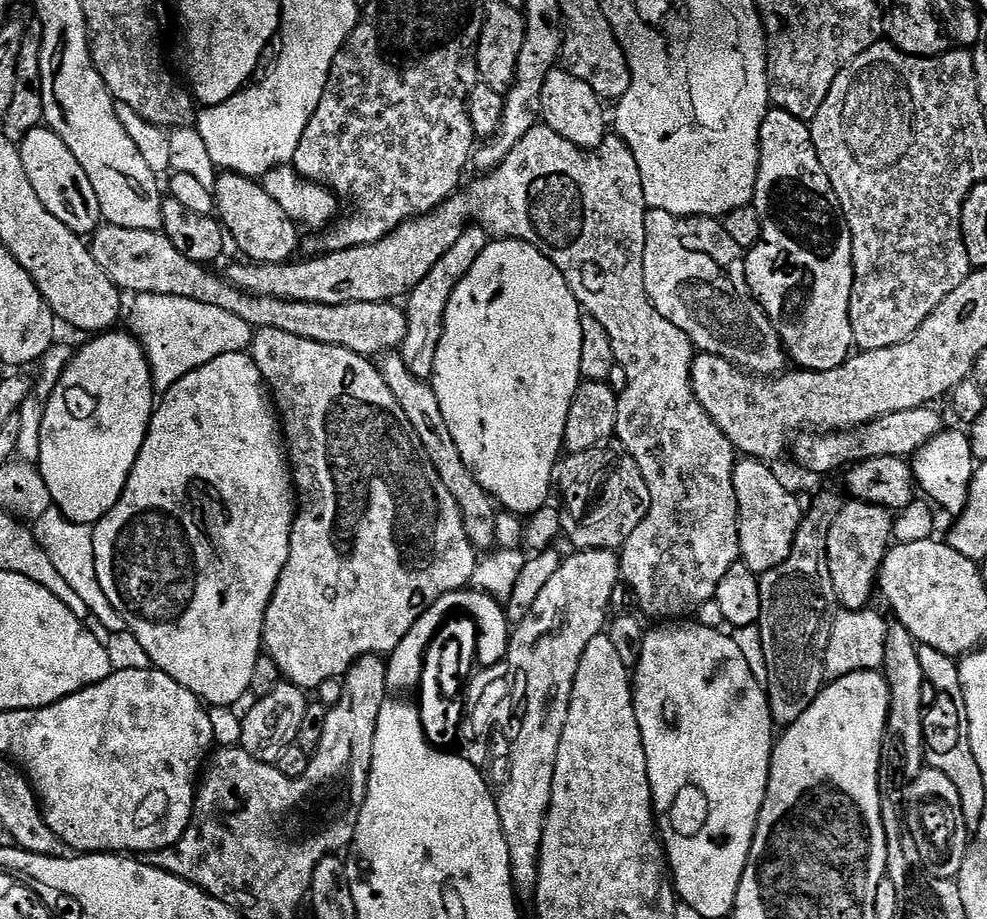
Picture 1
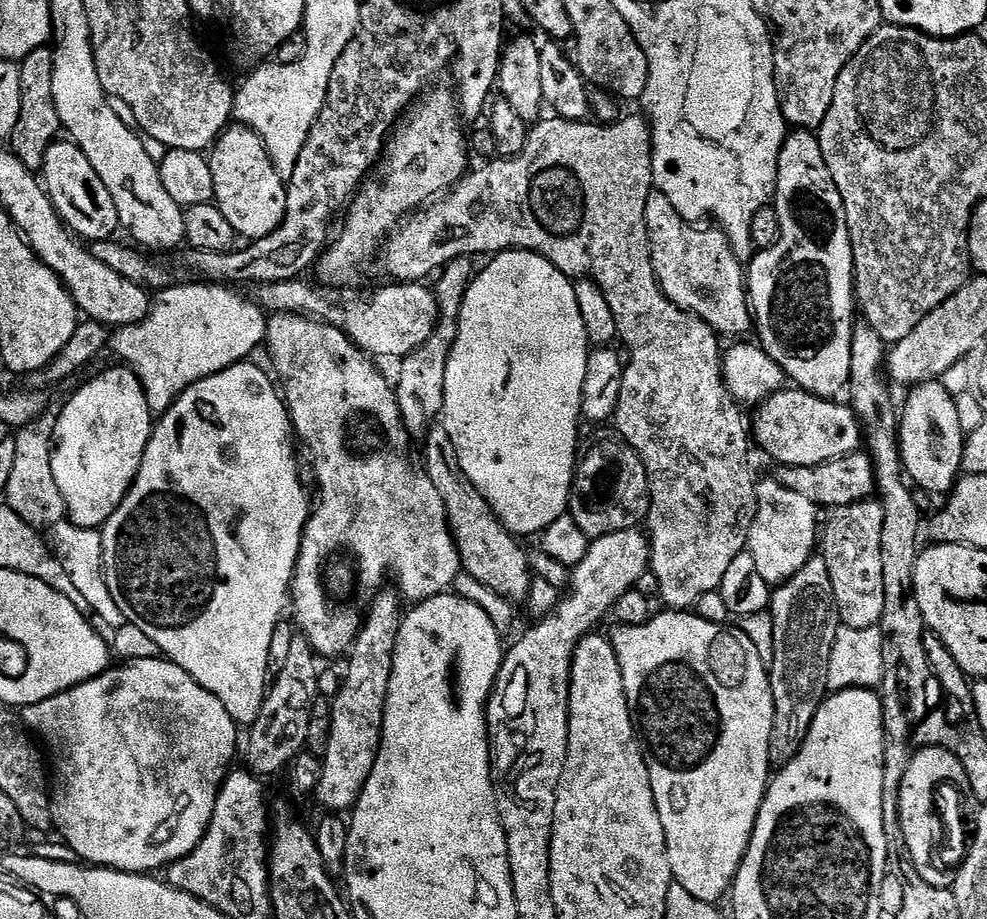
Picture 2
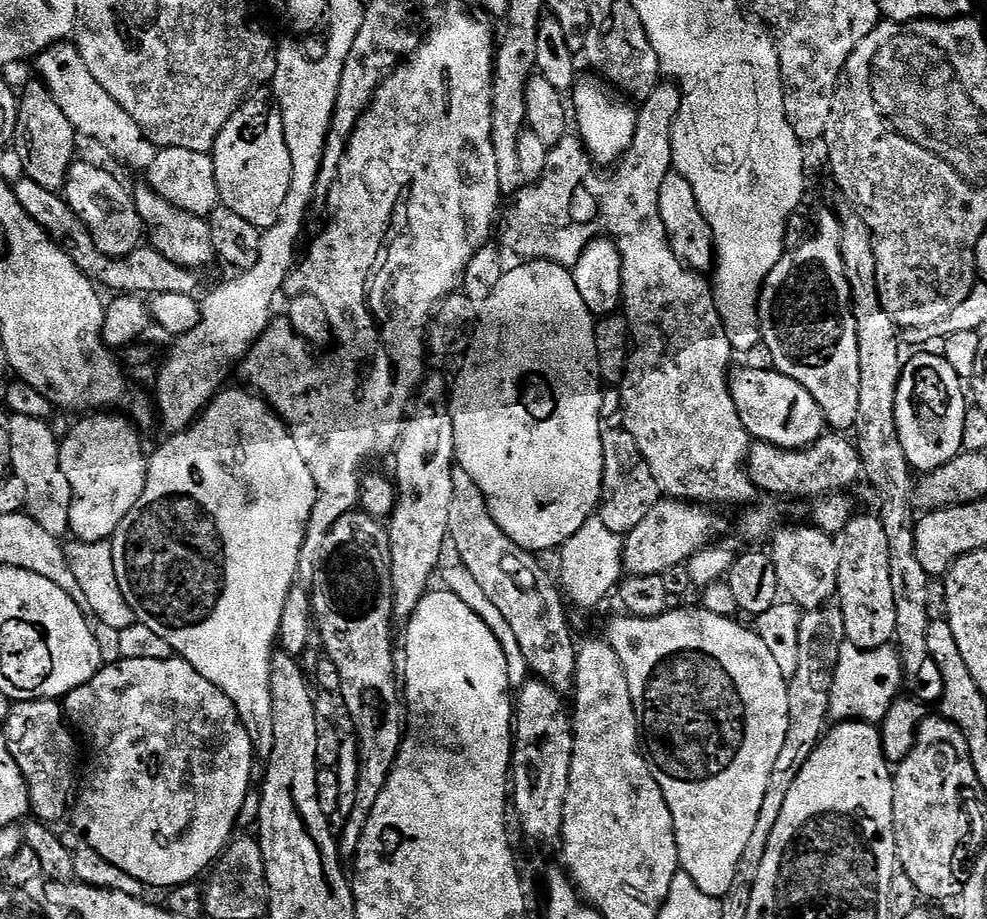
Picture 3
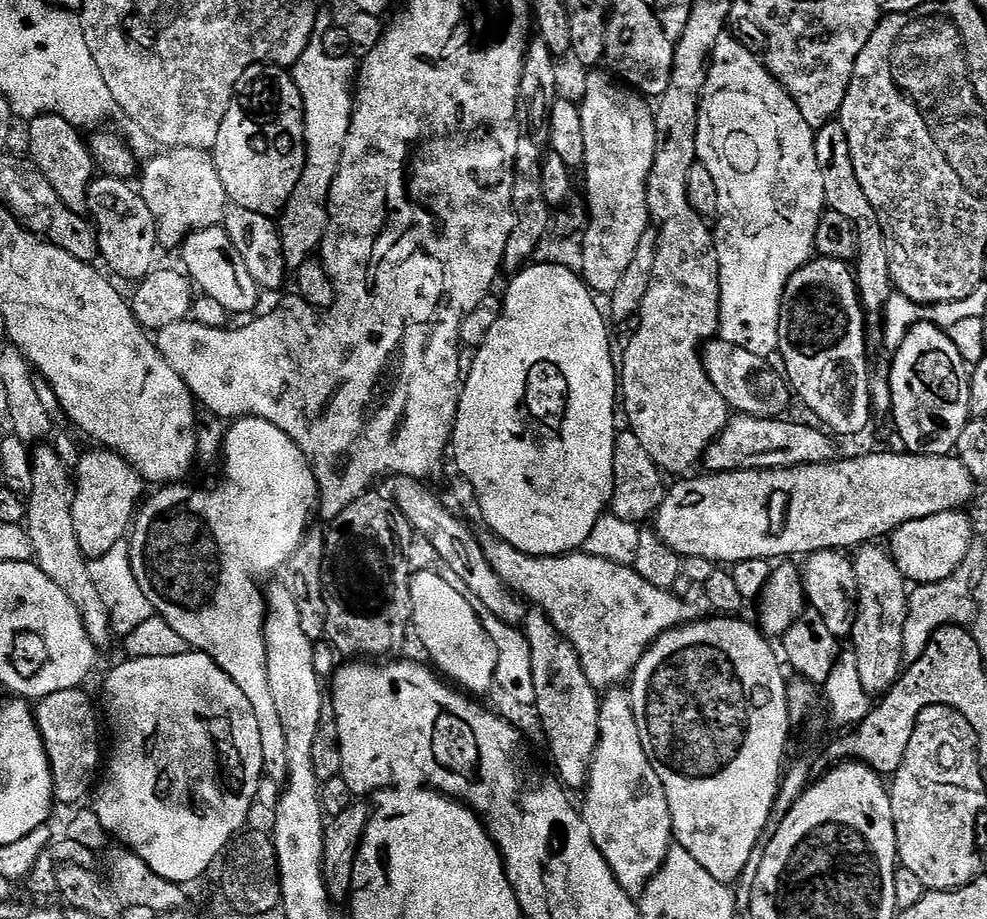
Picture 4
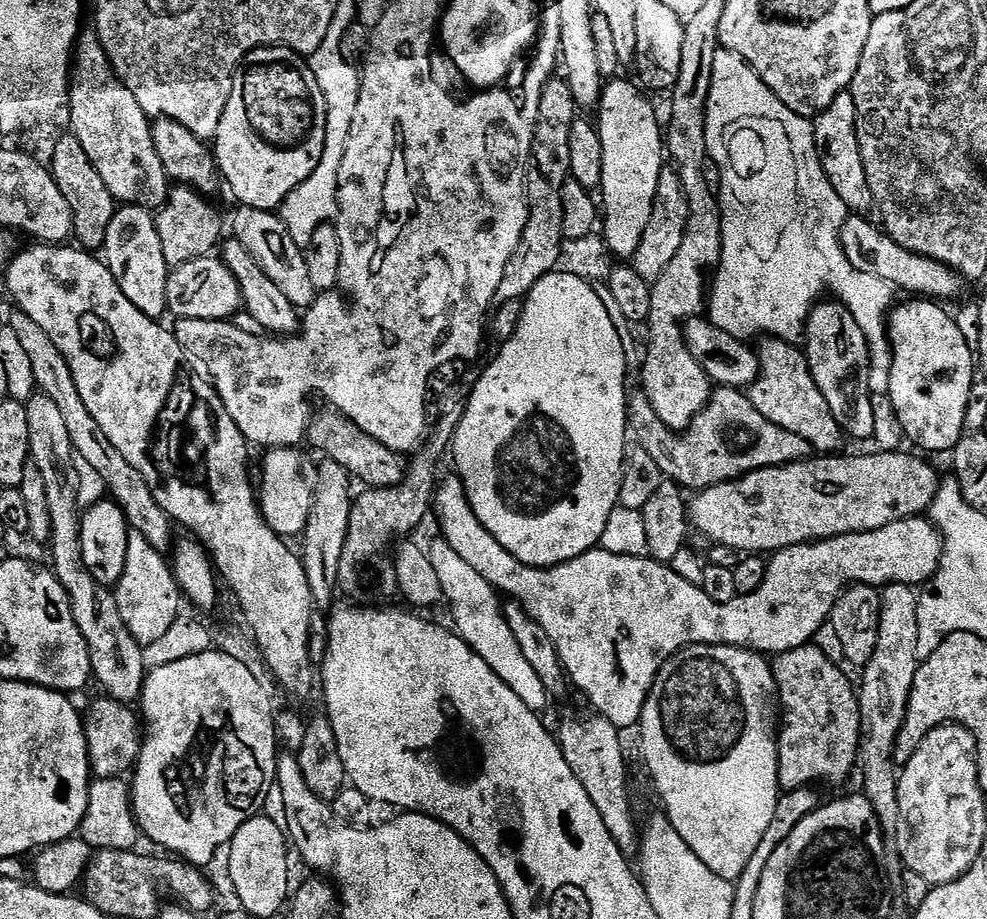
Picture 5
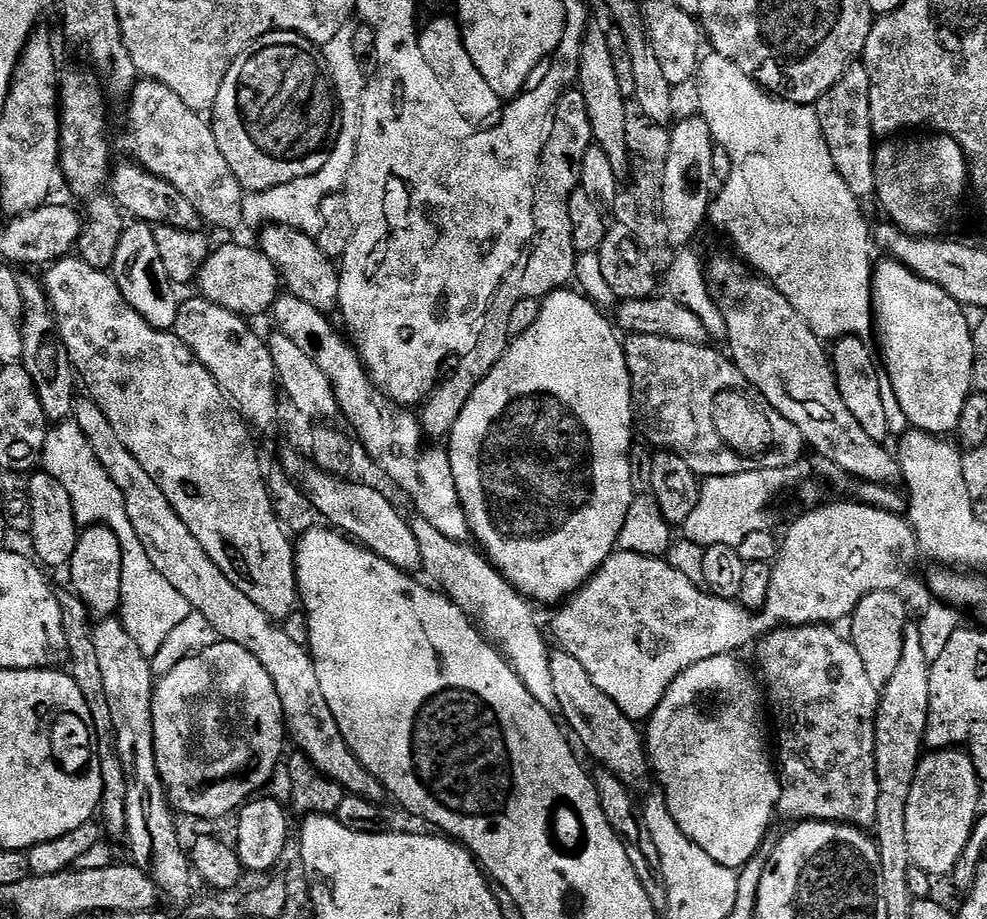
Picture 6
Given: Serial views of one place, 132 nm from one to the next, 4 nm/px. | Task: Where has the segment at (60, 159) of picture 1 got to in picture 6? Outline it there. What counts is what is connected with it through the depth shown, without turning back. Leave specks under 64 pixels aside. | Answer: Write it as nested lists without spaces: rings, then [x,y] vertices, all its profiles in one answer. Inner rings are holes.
[[[132,222],[124,229],[117,256],[119,263],[124,263],[124,273],[118,276],[120,289],[128,300],[128,305],[137,312],[152,328],[172,330],[177,327],[182,316],[181,301],[176,301],[177,285],[172,283],[162,260],[162,250],[158,250],[156,233],[153,225],[143,222]]]

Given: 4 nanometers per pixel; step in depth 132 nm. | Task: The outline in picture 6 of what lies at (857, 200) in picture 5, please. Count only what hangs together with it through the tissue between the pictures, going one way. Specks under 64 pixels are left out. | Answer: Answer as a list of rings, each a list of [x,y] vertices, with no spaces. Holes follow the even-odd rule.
[[[854,62],[844,71],[840,81],[814,105],[834,164],[842,174],[846,186],[850,186],[850,190],[858,198],[868,195],[871,197],[876,190],[876,148],[874,143],[872,144],[874,133],[870,112],[871,90],[872,82],[868,69],[863,63]]]

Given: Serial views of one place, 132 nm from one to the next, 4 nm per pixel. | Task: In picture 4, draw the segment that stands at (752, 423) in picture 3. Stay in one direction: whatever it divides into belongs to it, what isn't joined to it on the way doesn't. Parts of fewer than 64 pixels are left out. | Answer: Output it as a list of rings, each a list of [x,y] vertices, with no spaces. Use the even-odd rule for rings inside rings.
[[[713,338],[705,343],[702,349],[704,369],[714,382],[714,390],[722,394],[733,413],[758,418],[780,418],[785,415],[788,403],[793,403],[794,396],[790,385],[779,371],[771,368],[769,361],[758,354],[750,354],[750,350],[742,350],[742,346],[734,346],[734,342],[726,342]]]

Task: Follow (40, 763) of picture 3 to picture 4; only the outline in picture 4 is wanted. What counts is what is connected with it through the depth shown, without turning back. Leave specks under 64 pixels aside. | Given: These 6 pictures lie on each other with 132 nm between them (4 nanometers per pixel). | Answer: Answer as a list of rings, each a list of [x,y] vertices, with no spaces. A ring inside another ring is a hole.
[[[83,687],[70,690],[58,690],[58,694],[50,694],[45,700],[35,705],[34,711],[38,717],[38,723],[44,733],[48,745],[54,779],[58,789],[59,803],[76,804],[92,788],[92,783],[97,780],[102,772],[102,752],[100,756],[100,724],[102,728],[102,716],[96,713],[90,697],[84,693]]]

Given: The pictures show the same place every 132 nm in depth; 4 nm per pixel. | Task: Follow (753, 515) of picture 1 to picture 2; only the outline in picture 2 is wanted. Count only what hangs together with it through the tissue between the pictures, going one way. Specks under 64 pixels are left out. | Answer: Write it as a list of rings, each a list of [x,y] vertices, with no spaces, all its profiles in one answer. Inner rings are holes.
[[[779,479],[759,481],[756,489],[756,517],[748,535],[747,551],[754,556],[758,574],[770,586],[779,586],[794,578],[809,560],[813,559],[818,548],[818,509],[810,502],[810,498],[802,498],[802,494],[794,494],[794,490],[786,490]]]

